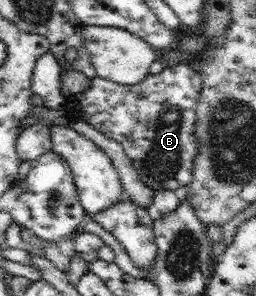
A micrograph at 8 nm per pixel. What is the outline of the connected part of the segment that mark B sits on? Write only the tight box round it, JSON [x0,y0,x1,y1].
[72,61,201,191]

